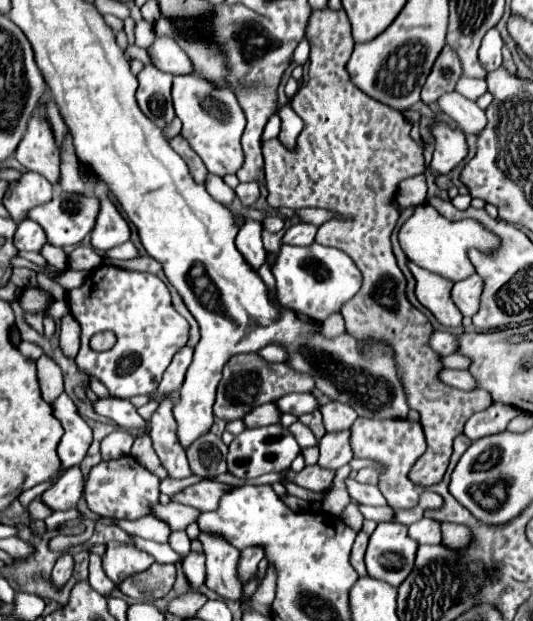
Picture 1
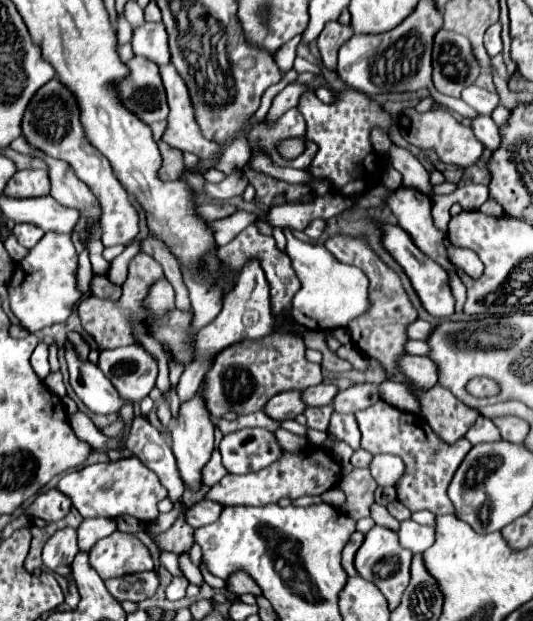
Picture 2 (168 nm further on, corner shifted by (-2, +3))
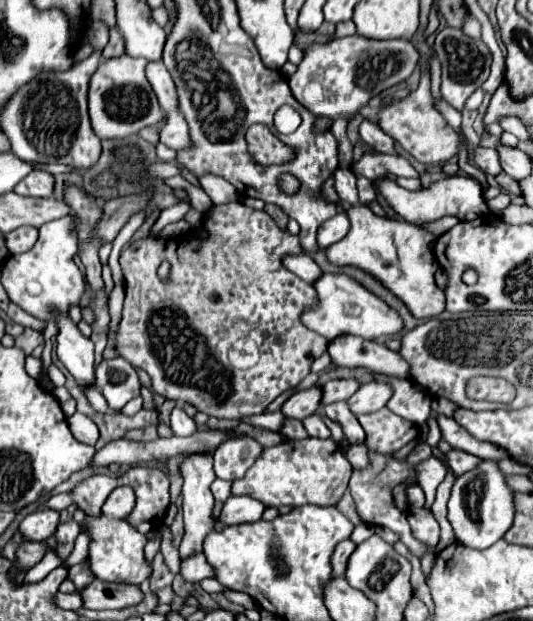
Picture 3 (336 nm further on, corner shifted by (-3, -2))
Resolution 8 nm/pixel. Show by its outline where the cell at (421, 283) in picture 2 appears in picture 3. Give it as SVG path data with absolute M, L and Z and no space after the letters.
M339 168L335 172L335 188L341 200L351 202L353 208L347 210L351 220L349 234L329 246L325 250L325 256L335 266L355 266L367 274L371 274L375 280L379 280L391 294L395 294L415 318L431 318L445 310L445 294L435 284L435 270L437 262L433 260L433 242L435 236L417 228L409 222L389 220L373 214L369 208L361 206L357 202L357 188L355 188L355 176L349 168Z

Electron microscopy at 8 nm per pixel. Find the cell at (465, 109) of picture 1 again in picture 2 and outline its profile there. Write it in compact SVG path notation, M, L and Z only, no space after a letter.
M478 115L476 119L470 121L470 127L472 127L474 135L476 135L490 151L494 151L494 149L500 145L498 125L492 121L492 117L488 117L488 115Z

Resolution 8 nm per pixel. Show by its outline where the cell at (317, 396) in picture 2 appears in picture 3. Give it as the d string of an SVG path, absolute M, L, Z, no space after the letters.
M337 378L323 384L323 404L349 400L353 392L359 390L359 382L355 378Z

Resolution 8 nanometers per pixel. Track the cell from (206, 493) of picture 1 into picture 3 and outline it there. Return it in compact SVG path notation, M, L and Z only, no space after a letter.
M285 440L261 452L261 458L257 458L257 462L245 474L245 478L233 482L233 494L249 494L261 500L267 508L303 504L335 506L347 490L351 472L353 468L349 460L345 458L341 446L337 446L337 442L333 440Z

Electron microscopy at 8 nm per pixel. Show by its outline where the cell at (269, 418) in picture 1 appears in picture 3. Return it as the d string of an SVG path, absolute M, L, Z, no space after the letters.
M311 386L309 390L297 392L281 406L281 412L287 418L297 418L297 420L303 420L319 410L321 410L321 386Z

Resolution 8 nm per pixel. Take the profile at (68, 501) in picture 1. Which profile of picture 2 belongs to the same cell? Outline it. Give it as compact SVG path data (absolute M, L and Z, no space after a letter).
M50 489L46 493L40 493L30 503L30 507L26 509L26 515L40 517L52 523L52 521L60 521L62 517L66 517L70 509L72 509L72 501L68 501L68 497L64 497L64 493L60 493L58 489Z

